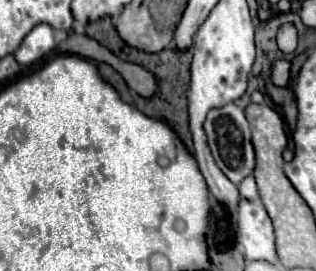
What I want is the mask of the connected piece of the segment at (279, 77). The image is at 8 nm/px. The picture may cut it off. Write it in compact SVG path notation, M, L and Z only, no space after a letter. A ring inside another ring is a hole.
M275 60L271 64L271 82L275 86L287 86L289 82L289 70L291 70L291 62L289 60Z

